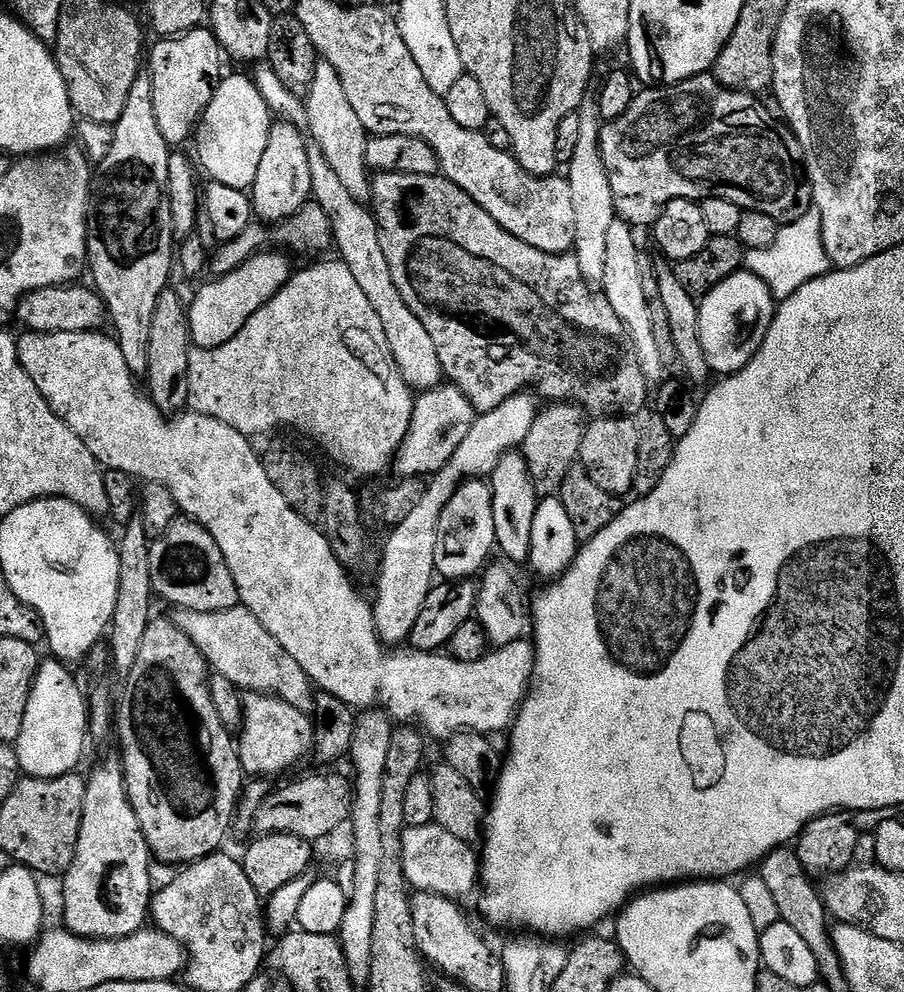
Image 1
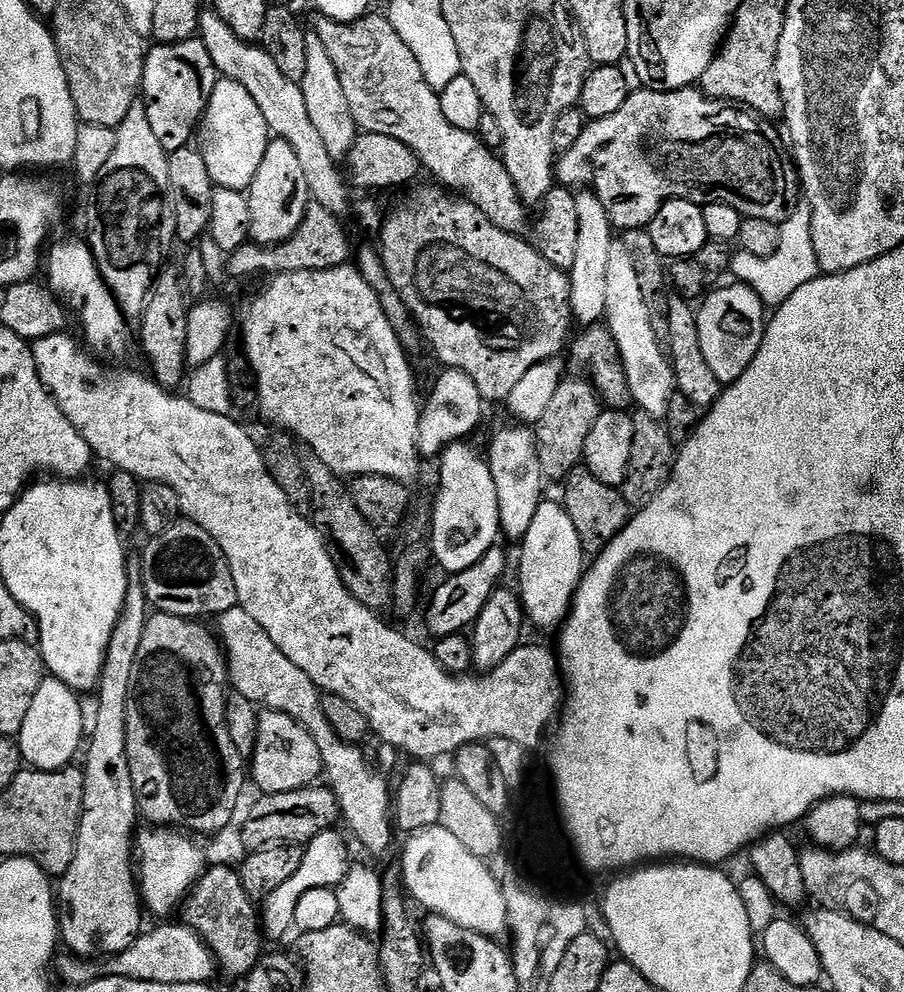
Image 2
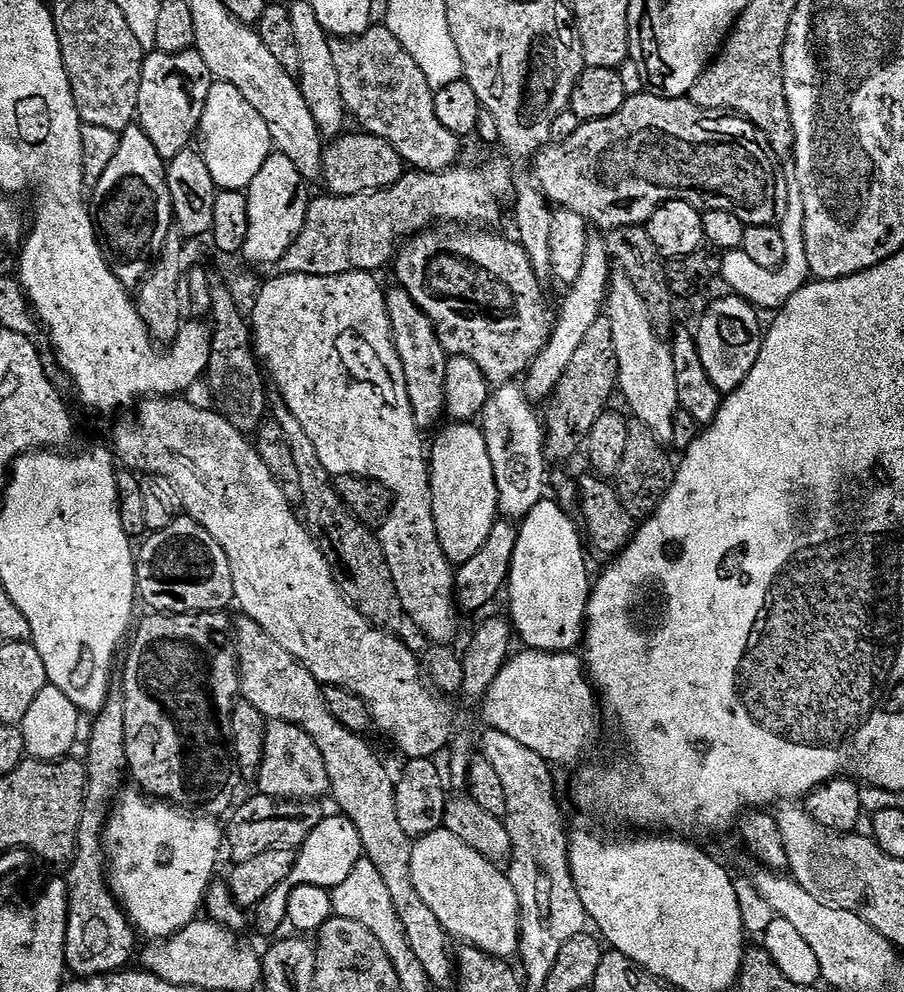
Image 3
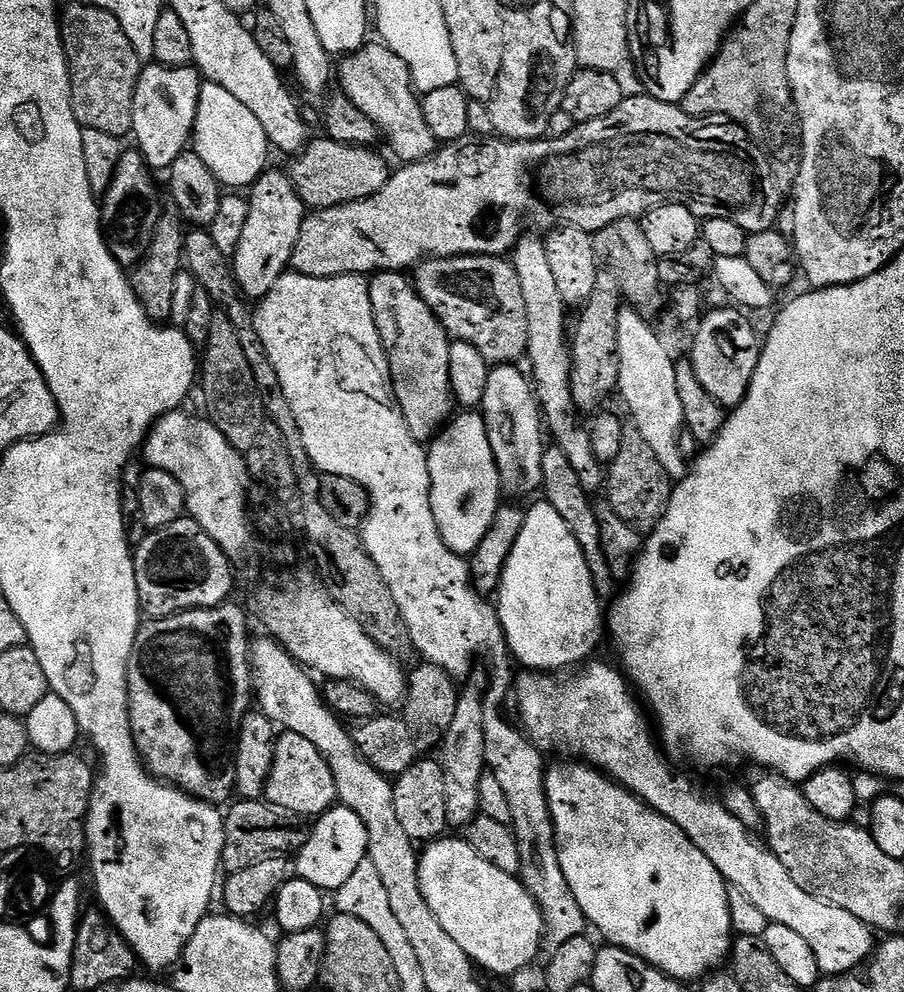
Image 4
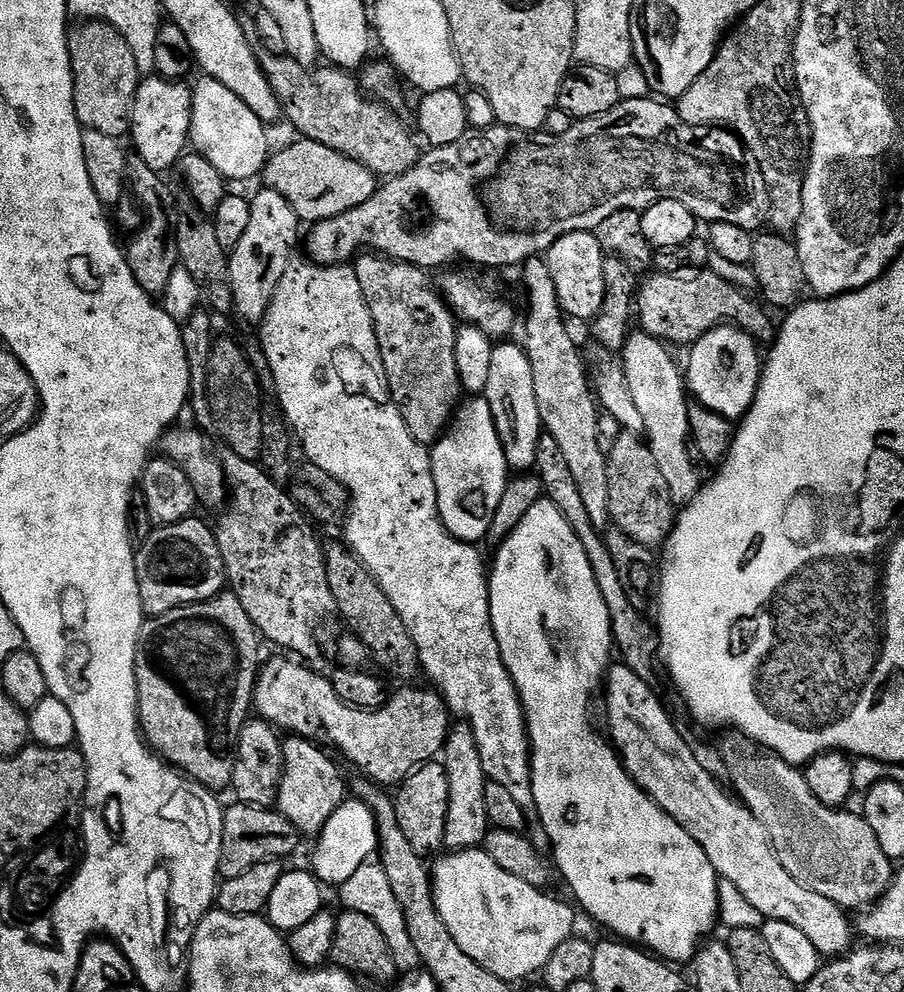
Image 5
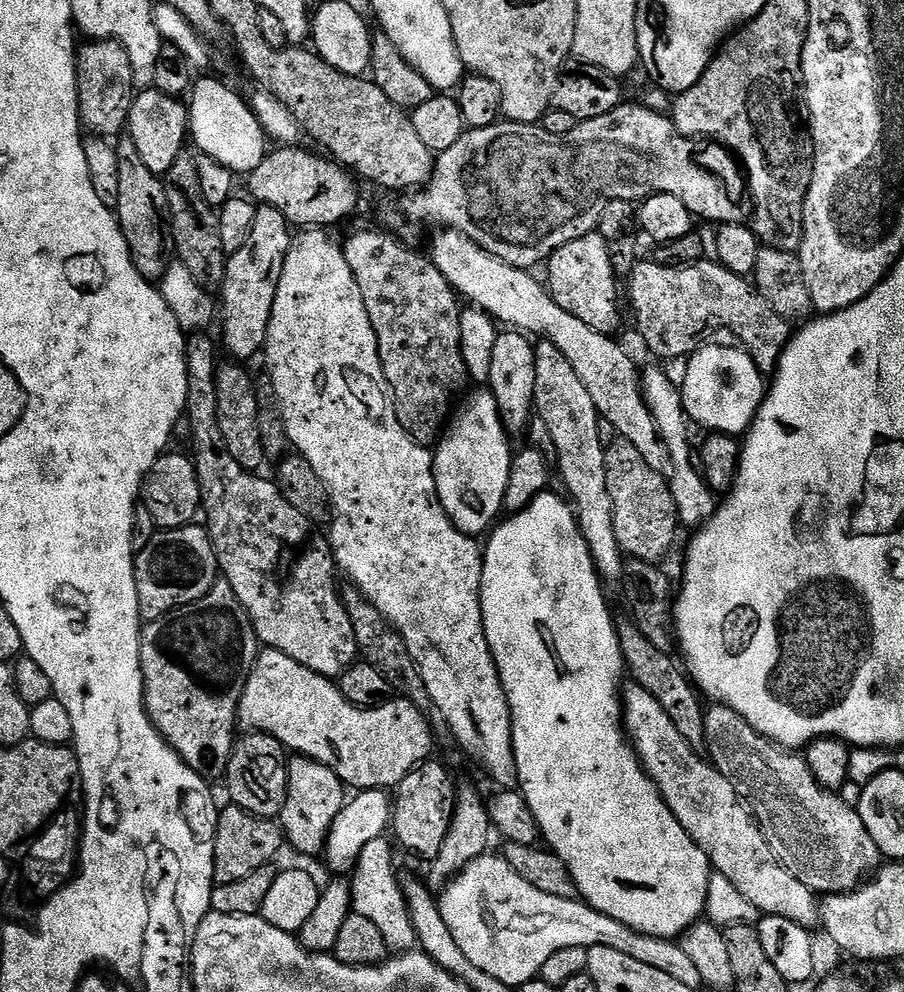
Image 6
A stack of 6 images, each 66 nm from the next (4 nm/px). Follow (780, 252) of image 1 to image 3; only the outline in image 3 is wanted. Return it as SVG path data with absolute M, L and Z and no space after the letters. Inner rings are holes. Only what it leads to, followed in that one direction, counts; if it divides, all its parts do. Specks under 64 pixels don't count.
M792 190L788 193L788 209L781 219L779 225L782 239L786 241L786 258L780 268L766 268L758 266L746 253L739 250L726 252L720 256L721 281L729 284L731 291L741 296L747 304L757 310L772 308L779 310L784 307L791 296L798 294L805 284L809 283L810 273L806 262L806 238L804 237L804 207L802 206L802 194L799 190Z

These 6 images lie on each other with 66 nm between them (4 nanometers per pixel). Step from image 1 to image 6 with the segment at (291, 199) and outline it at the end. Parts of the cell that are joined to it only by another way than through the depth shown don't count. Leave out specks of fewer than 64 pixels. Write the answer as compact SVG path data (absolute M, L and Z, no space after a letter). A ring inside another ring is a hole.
M257 207L254 226L250 230L250 238L246 238L246 242L239 248L233 256L227 257L228 265L226 266L226 274L224 275L224 283L222 285L222 293L224 292L224 344L222 340L222 348L229 352L228 356L235 358L240 362L247 362L252 355L259 353L263 349L266 338L268 337L268 327L270 326L270 314L274 310L274 294L278 290L278 278L282 274L282 266L286 262L286 254L290 250L294 239L293 229L290 227L288 220L282 214L278 214L278 210L273 208Z

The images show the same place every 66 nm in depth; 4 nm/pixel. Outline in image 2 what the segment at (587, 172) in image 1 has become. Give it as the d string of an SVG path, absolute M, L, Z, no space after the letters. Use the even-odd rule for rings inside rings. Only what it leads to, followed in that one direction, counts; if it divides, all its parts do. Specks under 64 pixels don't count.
M591 190L576 196L578 206L578 247L574 253L574 266L570 270L572 281L572 314L577 325L592 326L604 320L606 302L606 270L610 259L610 246L614 242L614 229L606 214L606 206Z

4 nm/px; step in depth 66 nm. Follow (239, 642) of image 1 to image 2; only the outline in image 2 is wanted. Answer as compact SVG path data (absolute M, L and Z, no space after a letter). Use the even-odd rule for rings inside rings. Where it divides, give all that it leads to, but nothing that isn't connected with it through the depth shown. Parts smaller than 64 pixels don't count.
M237 606L226 610L218 617L218 624L220 624L218 639L228 662L228 679L231 687L238 694L250 698L250 702L261 709L290 714L290 718L294 718L302 727L310 730L310 734L318 742L318 750L322 754L324 763L326 784L336 795L343 823L348 823L349 830L360 839L361 846L370 855L386 855L392 848L394 800L390 795L390 786L388 790L387 782L372 769L371 762L364 757L365 749L355 744L348 744L342 738L338 738L338 734L334 734L334 730L326 722L326 714L322 710L320 689L305 672L298 670L298 666L294 666L294 662L290 662L290 658L286 658L286 654L282 654L282 650L278 650L278 646L274 646L270 634L266 634L266 630L262 630L262 626L258 626L258 622L254 622L254 618L250 618L250 614L246 614L244 608Z

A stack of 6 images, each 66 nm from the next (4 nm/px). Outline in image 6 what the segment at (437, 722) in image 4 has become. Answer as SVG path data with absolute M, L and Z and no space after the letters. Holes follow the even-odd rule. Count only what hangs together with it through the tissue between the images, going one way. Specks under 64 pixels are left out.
M264 648L256 657L242 690L236 719L241 729L264 732L283 744L289 753L309 756L314 762L322 762L322 766L334 769L340 781L352 790L395 789L406 774L431 757L428 755L434 745L434 733L427 718L410 701L394 698L389 704L377 708L359 708L340 693L339 687L329 677L320 676L302 666L302 662L294 662L294 658L282 654L282 650L273 648Z

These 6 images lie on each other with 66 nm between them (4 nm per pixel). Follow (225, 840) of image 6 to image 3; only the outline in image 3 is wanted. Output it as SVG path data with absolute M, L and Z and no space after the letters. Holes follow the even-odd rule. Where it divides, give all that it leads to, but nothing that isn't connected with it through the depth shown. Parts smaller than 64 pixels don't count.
M253 794L242 804L231 813L233 816L228 828L226 824L226 852L233 856L236 864L247 862L258 854L266 854L266 850L300 849L322 819L321 805L316 802L275 800L273 796Z

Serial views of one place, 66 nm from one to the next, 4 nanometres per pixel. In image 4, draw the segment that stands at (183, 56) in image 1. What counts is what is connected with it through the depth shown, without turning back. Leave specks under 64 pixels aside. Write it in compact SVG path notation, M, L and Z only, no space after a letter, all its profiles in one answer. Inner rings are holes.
M148 62L141 67L138 86L134 90L131 135L136 136L135 147L149 168L171 168L174 158L189 147L192 127L196 125L201 83L200 73L192 66L175 68Z

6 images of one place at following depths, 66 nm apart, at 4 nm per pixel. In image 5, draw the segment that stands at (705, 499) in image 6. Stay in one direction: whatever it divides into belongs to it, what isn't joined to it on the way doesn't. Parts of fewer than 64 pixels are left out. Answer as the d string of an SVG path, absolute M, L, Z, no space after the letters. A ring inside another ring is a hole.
M636 330L629 335L622 351L622 363L626 382L630 386L630 394L638 405L638 414L642 414L643 435L646 437L648 449L654 454L654 462L658 462L658 470L666 487L670 490L673 505L689 504L700 492L702 479L696 473L698 464L690 460L687 444L688 410L690 396L686 391L686 380L682 368L672 361L672 356L659 340L647 336L643 330Z

